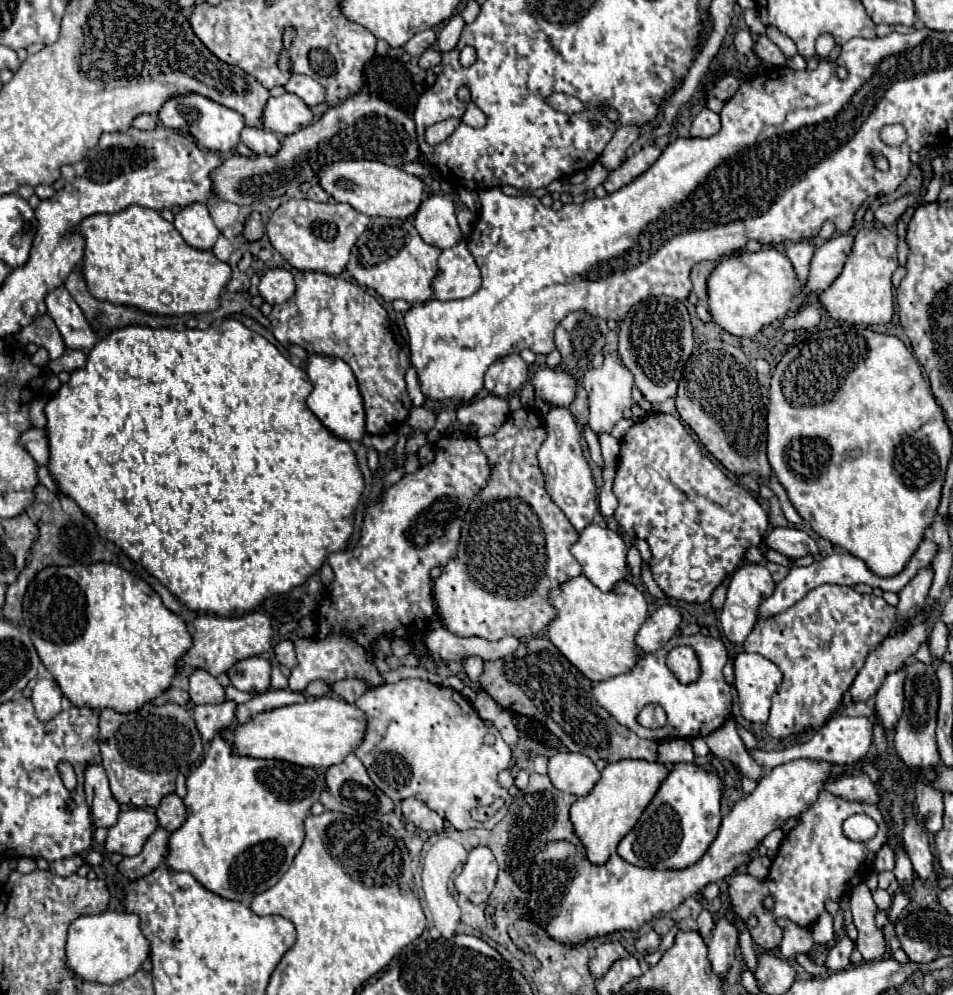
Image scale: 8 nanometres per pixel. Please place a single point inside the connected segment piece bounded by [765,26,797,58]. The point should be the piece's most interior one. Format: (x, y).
(782, 40)

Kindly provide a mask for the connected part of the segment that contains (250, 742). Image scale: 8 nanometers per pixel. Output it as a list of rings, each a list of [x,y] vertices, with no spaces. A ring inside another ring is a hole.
[[[321,696],[303,704],[281,706],[253,716],[245,724],[221,730],[221,736],[231,744],[233,754],[249,758],[285,760],[297,766],[329,768],[351,754],[365,736],[365,714],[341,698]]]

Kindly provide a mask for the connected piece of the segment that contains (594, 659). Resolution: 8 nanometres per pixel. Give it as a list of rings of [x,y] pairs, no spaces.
[[[581,574],[581,576],[569,578],[569,580],[561,582],[559,586],[551,588],[549,590],[549,604],[557,610],[557,616],[547,626],[547,638],[557,646],[557,650],[573,666],[577,666],[585,676],[589,676],[589,680],[601,682],[601,680],[607,680],[607,678],[617,676],[621,672],[629,672],[629,668],[633,668],[633,664],[637,662],[635,634],[647,618],[645,596],[633,584],[621,580],[615,584],[613,590],[603,592]]]

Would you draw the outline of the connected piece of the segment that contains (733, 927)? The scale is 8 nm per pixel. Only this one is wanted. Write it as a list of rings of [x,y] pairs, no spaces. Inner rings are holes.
[[[721,916],[715,924],[715,930],[707,942],[709,946],[709,960],[713,970],[725,978],[731,962],[735,960],[735,950],[739,946],[739,930],[737,922],[729,916]]]

